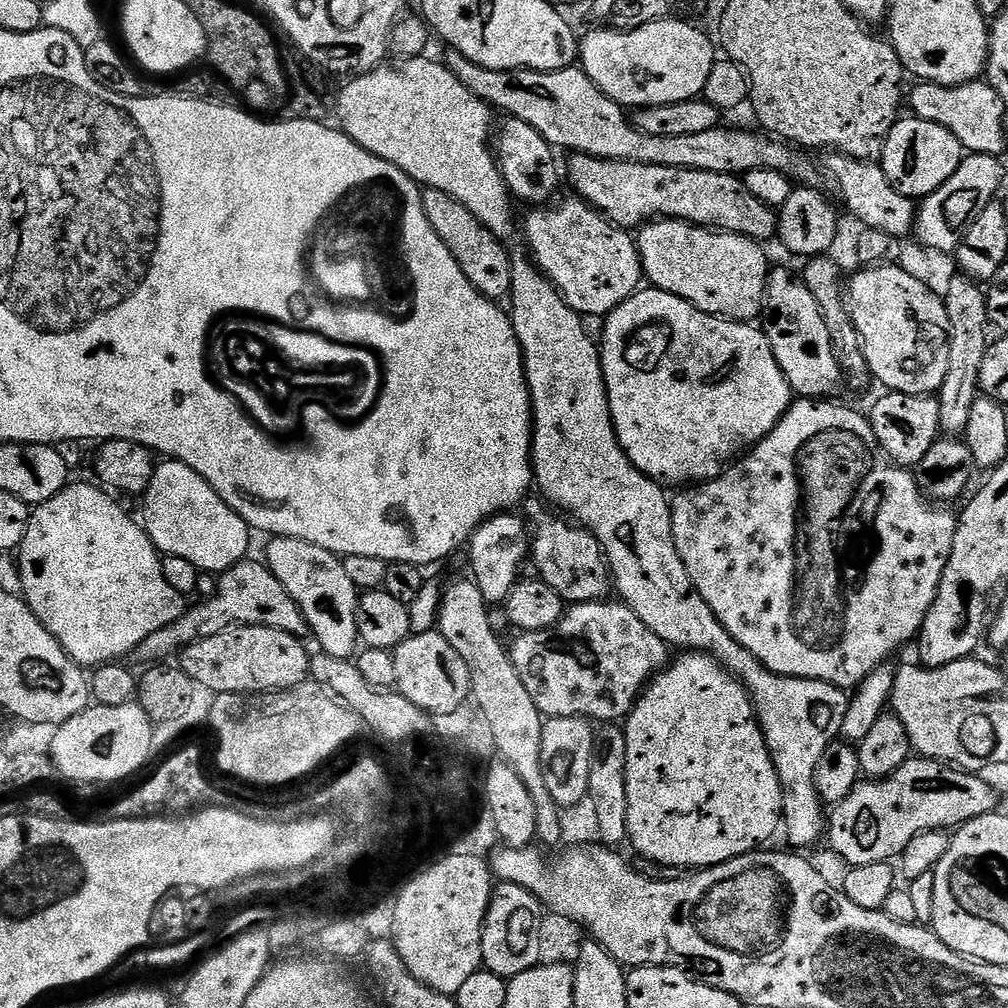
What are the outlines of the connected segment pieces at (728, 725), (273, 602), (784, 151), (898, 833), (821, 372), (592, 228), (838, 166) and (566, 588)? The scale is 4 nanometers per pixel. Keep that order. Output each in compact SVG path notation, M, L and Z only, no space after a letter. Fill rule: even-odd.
M689 651L681 660L673 659L669 667L659 673L649 683L648 687L640 694L640 699L636 701L636 705L632 707L632 711L626 717L626 723L623 725L624 737L626 738L626 770L624 777L626 778L626 794L628 795L628 840L633 844L642 855L648 860L653 860L656 864L665 864L668 868L684 868L680 870L703 870L705 868L713 868L716 864L725 864L728 860L733 860L739 856L747 856L759 849L768 839L771 838L782 824L782 813L784 810L784 799L782 798L782 790L780 789L780 779L776 773L776 767L772 761L772 755L768 752L768 743L764 740L764 732L760 729L760 722L756 719L756 709L752 707L752 698L748 695L747 689L735 676L730 672L721 668L719 661L713 660L710 656L705 656L699 652Z
M245 558L229 572L219 573L216 593L209 600L189 607L170 626L162 626L146 642L136 647L135 659L140 659L144 666L153 662L164 662L167 656L175 657L189 648L194 642L210 638L214 634L222 634L227 628L240 626L266 626L270 630L282 630L291 636L303 637L308 632L308 623L304 621L300 607L286 594L282 582L274 578L267 563L260 564L253 558ZM152 660L152 661L151 661Z
M449 51L447 55L448 68L456 75L458 82L470 90L470 94L482 98L482 102L493 109L501 108L505 117L513 116L526 122L526 126L534 126L534 130L538 130L538 134L542 134L542 138L546 138L546 142L550 142L557 150L569 148L569 153L597 156L603 160L693 168L714 174L743 174L750 170L769 168L786 174L789 180L800 186L816 186L821 183L821 169L817 165L816 169L804 157L807 155L803 151L759 131L743 132L740 128L724 129L724 126L717 126L702 130L702 134L646 134L636 127L621 105L615 104L610 97L602 94L602 90L598 90L598 86L594 86L594 82L579 66L553 72L539 72L529 68L507 72L478 66L460 52Z
M917 756L909 758L906 763L900 766L898 770L892 772L889 776L885 776L879 780L874 778L862 780L859 784L856 784L854 790L850 792L842 803L833 807L826 826L826 842L828 840L831 850L846 862L845 865L847 867L858 868L860 866L889 863L890 861L902 856L906 846L909 845L909 842L914 838L921 836L922 833L952 830L959 827L961 824L967 824L976 817L991 815L997 809L995 808L996 796L992 791L994 790L992 789L990 782L987 779L984 779L981 775L967 773L951 766L945 766L940 761L925 760L923 757Z
M773 267L768 274L768 285L764 295L764 311L762 313L763 327L768 333L768 341L774 350L774 358L782 370L784 377L788 379L788 384L793 393L800 398L832 398L840 388L840 383L845 383L844 371L840 368L840 363L836 360L836 355L832 349L832 339L830 330L826 330L826 322L822 318L822 310L818 302L814 302L814 294L804 285L803 279L796 276L788 268Z
M571 199L564 200L561 204L533 207L529 211L532 213L525 220L523 217L522 236L528 239L526 248L531 255L532 263L562 294L562 298L573 310L579 312L581 317L607 317L608 313L622 306L626 298L634 295L645 279L644 268L640 264L640 249L631 231L617 228L604 213L597 212L585 200Z
M828 154L822 163L825 173L832 175L840 196L849 210L861 220L864 228L873 228L893 238L912 236L916 227L918 204L911 196L904 196L888 181L879 163L870 160L855 160L849 156Z
M539 499L531 500L523 505L523 515L536 523L536 529L530 532L530 560L536 563L535 575L544 580L554 594L561 596L565 605L607 601L613 591L614 581L598 538L587 527L577 526L559 515L551 516L547 512L549 509Z

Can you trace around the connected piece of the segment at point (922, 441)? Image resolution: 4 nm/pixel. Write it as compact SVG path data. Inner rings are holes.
M891 390L883 393L870 411L874 434L886 450L886 454L901 466L915 466L926 458L926 450L934 446L940 430L940 402L935 395L915 396Z

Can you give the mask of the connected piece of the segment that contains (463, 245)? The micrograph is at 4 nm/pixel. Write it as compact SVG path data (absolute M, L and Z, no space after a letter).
M424 188L422 210L426 210L426 218L430 226L434 226L434 234L446 242L446 250L454 254L454 262L462 266L462 274L466 274L470 286L488 300L503 301L503 296L505 299L512 291L512 257L502 241L494 238L494 234L490 234L490 230L486 230L486 226L482 226L466 206L462 206L462 202L454 202L454 198L450 198L450 194L442 194L442 190Z

